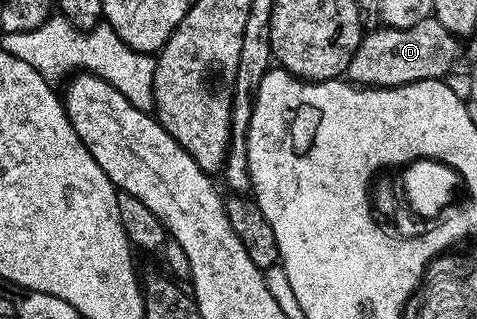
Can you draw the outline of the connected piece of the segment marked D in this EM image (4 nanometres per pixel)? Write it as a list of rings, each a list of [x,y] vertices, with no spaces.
[[[428,16],[422,22],[414,22],[409,28],[380,26],[377,32],[369,31],[361,39],[356,53],[348,63],[347,79],[356,86],[374,88],[397,88],[419,80],[443,80],[453,71],[456,55],[460,52],[461,41],[436,20]]]

